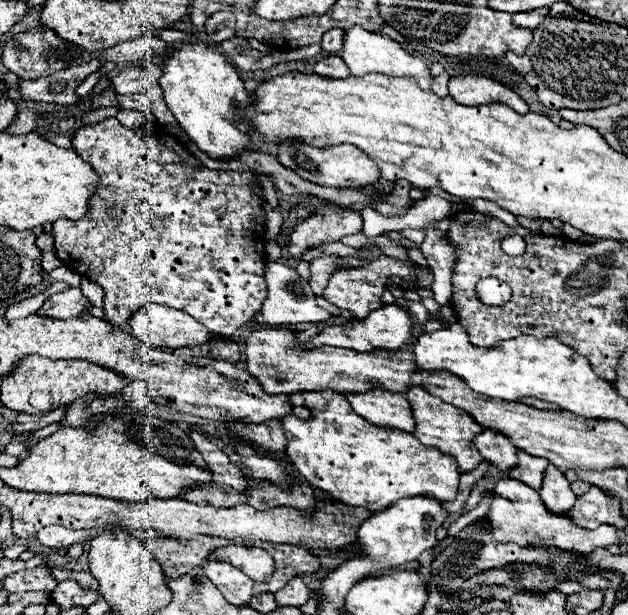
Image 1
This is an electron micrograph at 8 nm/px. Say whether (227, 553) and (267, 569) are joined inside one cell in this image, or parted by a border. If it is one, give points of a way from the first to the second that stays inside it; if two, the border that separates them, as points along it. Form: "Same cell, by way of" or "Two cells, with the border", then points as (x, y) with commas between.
Same cell, by way of (247, 560)

